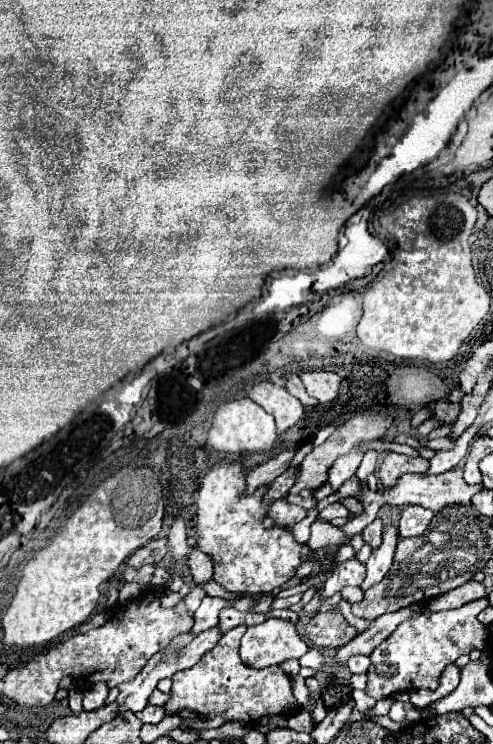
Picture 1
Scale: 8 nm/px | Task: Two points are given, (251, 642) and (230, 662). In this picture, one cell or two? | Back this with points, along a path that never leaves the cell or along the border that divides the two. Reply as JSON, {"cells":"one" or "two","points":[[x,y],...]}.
{"cells":"two","points":[[247,628],[245,635],[241,638],[240,641],[239,652],[241,660],[247,666],[250,666],[254,669],[263,669],[279,665]]}

